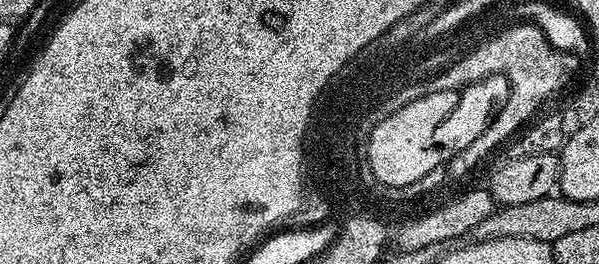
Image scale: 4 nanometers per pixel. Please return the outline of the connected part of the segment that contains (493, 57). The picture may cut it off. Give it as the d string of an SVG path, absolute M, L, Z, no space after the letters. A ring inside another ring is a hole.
M515 24L514 26L509 26L509 28L505 29L504 32L500 34L500 36L495 36L495 37L492 38L492 40L484 39L482 41L482 43L483 44L481 45L479 52L475 52L474 56L470 56L470 59L464 60L463 63L459 66L459 68L454 69L452 73L448 73L445 76L441 76L439 80L434 81L431 84L428 84L427 87L422 92L422 95L425 95L425 96L428 96L429 94L437 94L438 92L454 92L454 91L456 91L456 89L458 89L460 87L460 84L471 83L471 81L473 81L475 76L476 76L476 79L478 79L478 80L484 80L486 76L493 76L493 75L496 75L497 73L502 72L502 75L507 77L507 84L508 84L508 86L511 87L511 92L507 96L507 101L505 101L503 106L502 106L502 108L500 108L499 111L495 113L491 123L488 124L486 130L481 134L481 138L477 138L473 142L469 142L469 146L465 146L465 150L461 153L461 155L459 155L459 157L457 157L457 165L459 164L459 168L463 172L469 171L470 168L477 167L478 164L481 163L482 160L485 159L486 156L489 155L490 152L493 151L494 148L497 147L498 144L502 142L502 140L509 139L508 141L510 141L512 139L512 137L514 137L516 135L516 133L518 133L520 131L520 129L522 129L524 127L524 125L526 125L528 123L528 121L530 121L532 119L532 117L534 117L536 115L536 113L534 114L534 112L537 111L538 108L542 106L543 99L545 99L546 96L553 95L554 92L557 91L558 88L562 86L562 84L567 84L567 83L570 82L571 75L574 74L575 67L577 67L578 64L579 64L578 58L575 57L573 53L571 53L571 52L562 52L561 49L554 48L554 46L551 45L552 41L550 39L548 39L548 38L541 38L539 32L532 31L532 28L521 28L517 24ZM483 62L493 62L493 63L491 63L490 66L487 67L486 69L483 69L483 70L481 70L479 72L475 72L475 71L477 71L477 70L482 68Z

